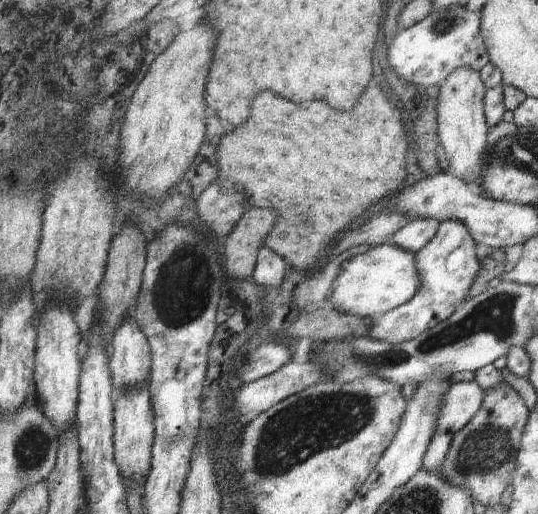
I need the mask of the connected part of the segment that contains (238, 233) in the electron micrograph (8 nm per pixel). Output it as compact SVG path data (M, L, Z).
M248 207L235 229L226 237L224 267L226 275L245 279L254 275L260 247L276 225L277 213L265 208Z

